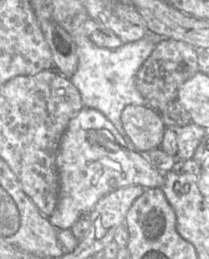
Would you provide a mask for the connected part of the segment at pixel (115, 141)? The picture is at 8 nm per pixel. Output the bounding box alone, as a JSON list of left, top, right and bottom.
[48,107,165,230]

